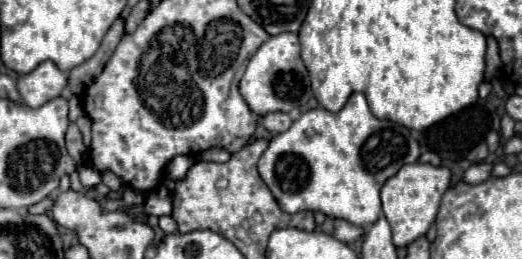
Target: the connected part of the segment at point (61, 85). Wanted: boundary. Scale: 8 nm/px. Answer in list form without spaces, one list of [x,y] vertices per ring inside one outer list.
[[[53,62],[39,64],[33,72],[19,76],[17,90],[23,102],[31,108],[39,108],[41,104],[63,94],[67,86],[67,74],[61,72]]]

